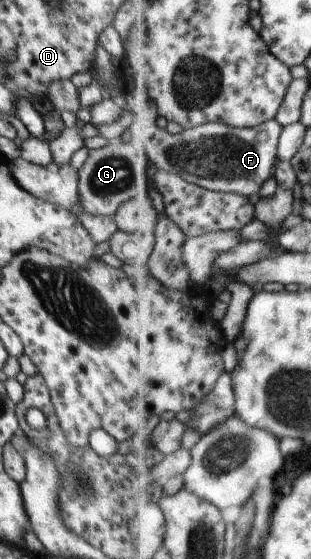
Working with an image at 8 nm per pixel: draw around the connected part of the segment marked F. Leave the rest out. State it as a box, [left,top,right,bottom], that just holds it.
[146,120,285,199]

